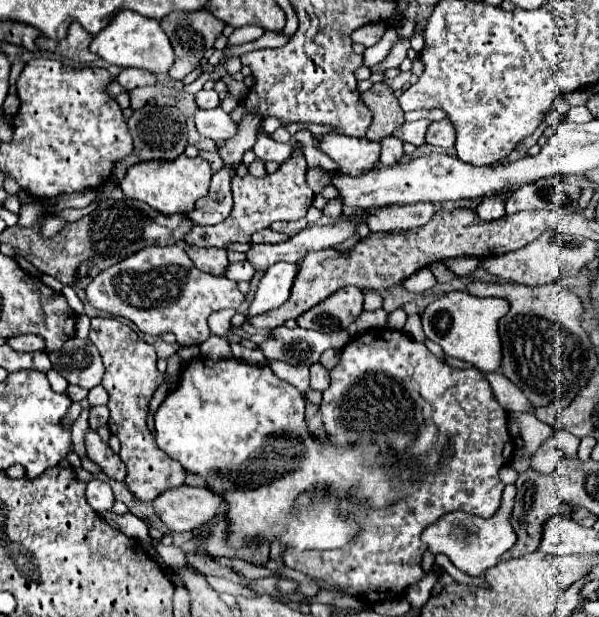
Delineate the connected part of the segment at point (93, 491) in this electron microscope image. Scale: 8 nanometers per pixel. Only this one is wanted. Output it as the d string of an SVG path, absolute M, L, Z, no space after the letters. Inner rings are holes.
M91 480L87 484L87 502L95 512L109 512L115 504L115 496L113 490L107 482L103 480Z

